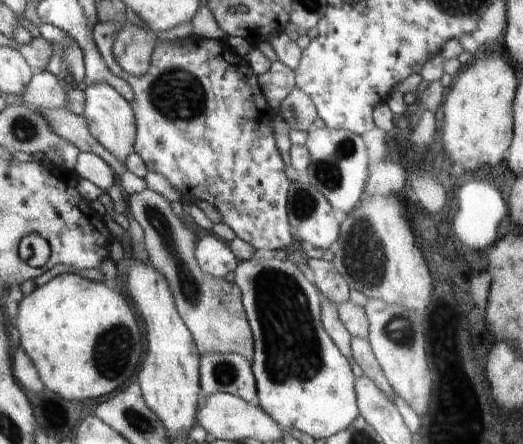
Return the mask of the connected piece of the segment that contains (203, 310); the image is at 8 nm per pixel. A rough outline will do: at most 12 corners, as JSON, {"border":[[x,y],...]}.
{"border":[[127,196],[199,354],[252,359],[239,285],[202,271],[167,198]]}

